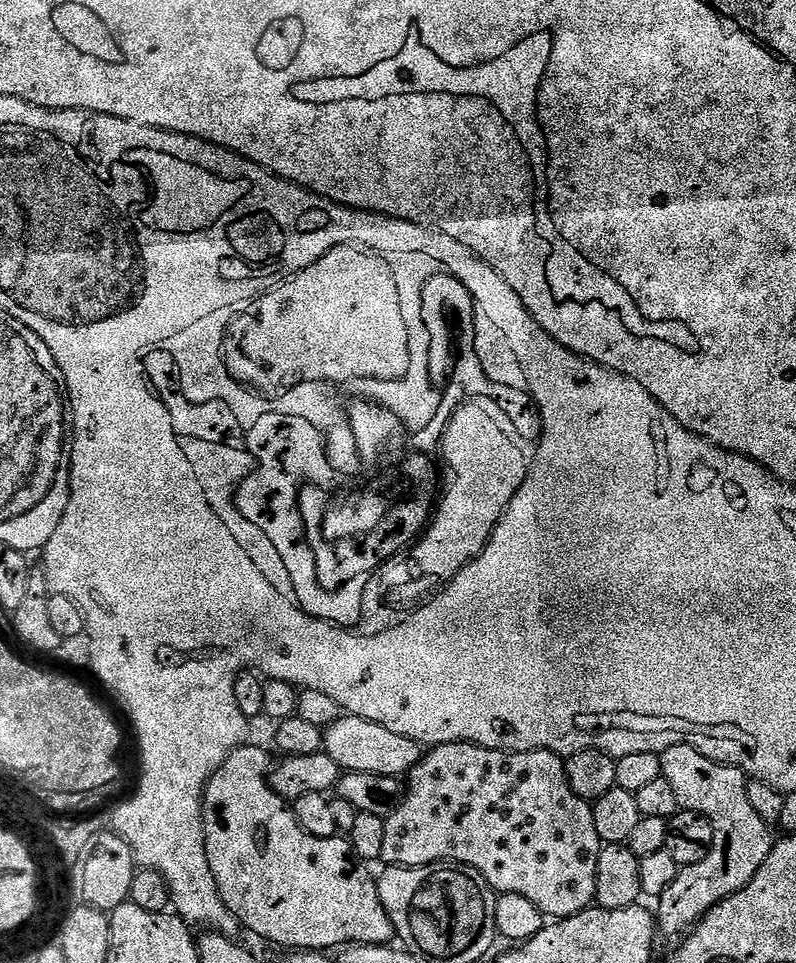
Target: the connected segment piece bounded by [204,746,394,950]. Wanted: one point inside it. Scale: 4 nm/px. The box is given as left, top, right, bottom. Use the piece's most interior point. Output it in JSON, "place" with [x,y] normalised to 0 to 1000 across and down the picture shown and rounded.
{"place":[383,927]}

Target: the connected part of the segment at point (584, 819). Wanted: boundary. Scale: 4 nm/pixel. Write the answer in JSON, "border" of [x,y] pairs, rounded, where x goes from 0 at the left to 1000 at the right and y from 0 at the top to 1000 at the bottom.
{"border":[[[549,773],[539,776],[518,801],[510,807],[510,826],[495,842],[484,850],[485,871],[480,877],[477,893],[487,899],[524,901],[549,895],[572,895],[584,902],[592,903],[602,913],[618,921],[619,927],[639,926],[656,928],[665,937],[671,937],[685,952],[709,955],[712,951],[724,951],[745,942],[749,934],[749,909],[751,908],[751,891],[756,874],[751,870],[751,862],[746,859],[744,835],[734,831],[721,820],[716,820],[714,805],[709,799],[710,790],[693,781],[670,779],[667,781],[629,781],[626,777],[607,777],[599,773]]]}

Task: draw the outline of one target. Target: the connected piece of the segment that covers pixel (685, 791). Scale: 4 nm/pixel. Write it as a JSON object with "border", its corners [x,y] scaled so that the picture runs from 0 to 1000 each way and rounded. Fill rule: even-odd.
{"border":[[[848,773],[835,777],[829,782],[829,790],[832,791],[829,805],[837,808],[837,812],[842,812],[856,840],[882,845],[894,855],[897,862],[897,874],[892,879],[892,887],[882,891],[882,895],[856,900],[847,916],[842,916],[842,920],[837,920],[834,927],[827,931],[825,939],[829,940],[822,943],[822,954],[827,961],[828,971],[854,974],[873,964],[879,958],[881,952],[898,939],[915,930],[921,930],[923,926],[932,924],[945,915],[947,908],[952,908],[957,895],[962,895],[967,887],[972,867],[970,868],[971,861],[952,847],[952,843],[942,835],[942,829],[938,828],[941,807],[935,805],[931,798],[925,798],[921,793],[897,791],[866,773]]]}

